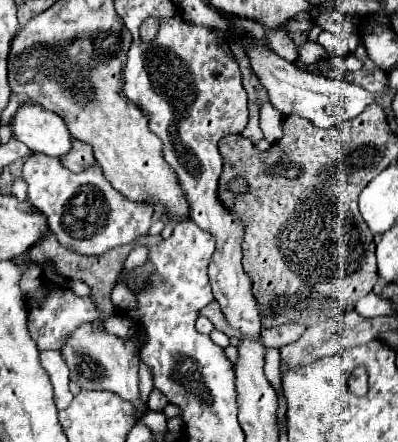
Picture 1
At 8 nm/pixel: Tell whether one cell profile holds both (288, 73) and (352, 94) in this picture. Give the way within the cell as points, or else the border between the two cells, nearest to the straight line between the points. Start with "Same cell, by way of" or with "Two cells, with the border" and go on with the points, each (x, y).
Same cell, by way of (320, 86)

